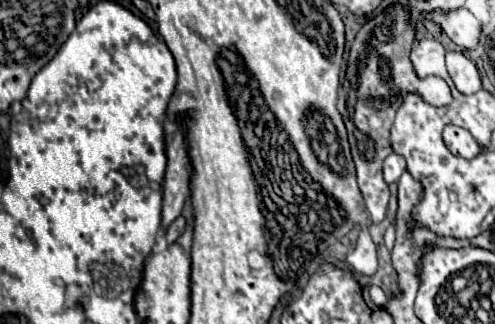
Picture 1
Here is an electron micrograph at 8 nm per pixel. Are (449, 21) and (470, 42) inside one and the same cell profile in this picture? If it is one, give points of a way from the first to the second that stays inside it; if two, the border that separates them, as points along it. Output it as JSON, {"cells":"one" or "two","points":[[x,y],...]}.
{"cells":"one","points":[[461,31]]}

